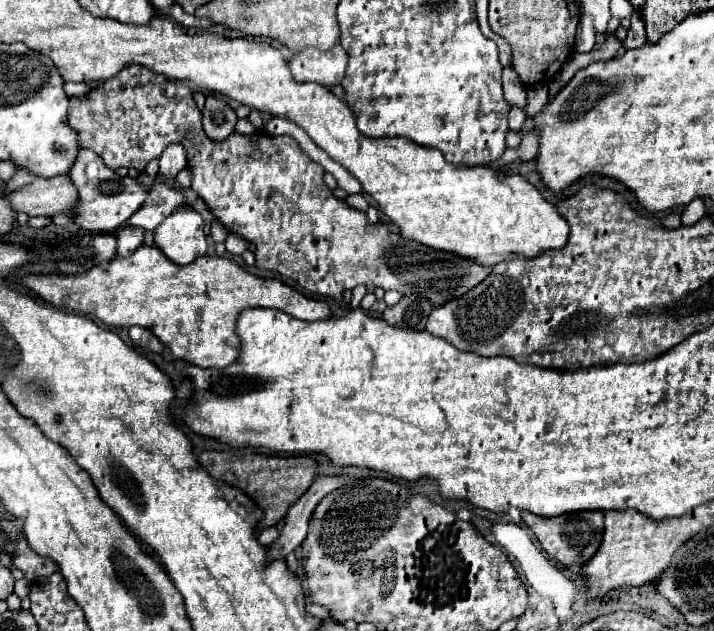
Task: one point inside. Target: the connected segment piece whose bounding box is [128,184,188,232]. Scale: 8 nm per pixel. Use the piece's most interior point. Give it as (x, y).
(161, 203)

